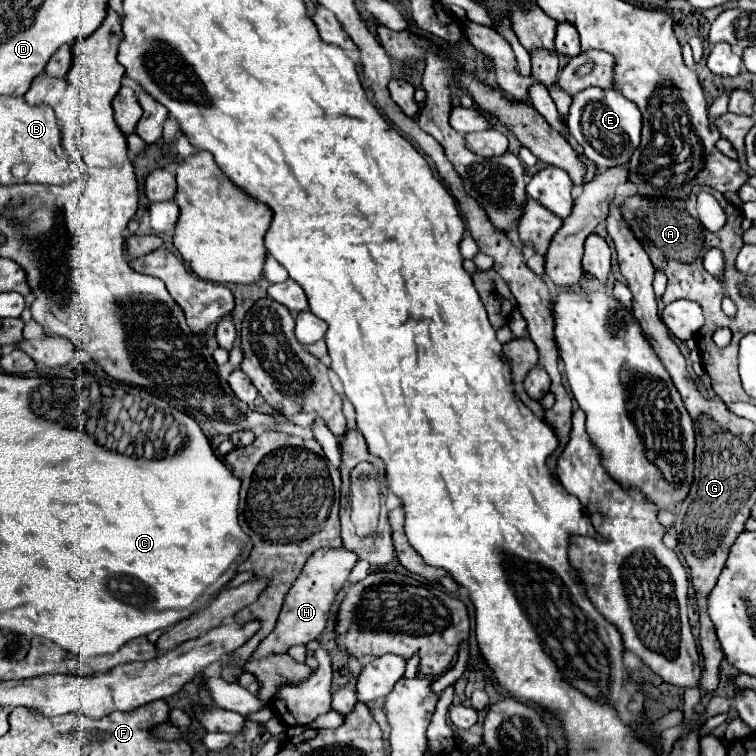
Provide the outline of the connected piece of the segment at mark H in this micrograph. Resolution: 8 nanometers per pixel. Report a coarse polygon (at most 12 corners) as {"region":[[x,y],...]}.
{"region":[[323,548],[251,658],[285,654],[325,630],[355,552]]}

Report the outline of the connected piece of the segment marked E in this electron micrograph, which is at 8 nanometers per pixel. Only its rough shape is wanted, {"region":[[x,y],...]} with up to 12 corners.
{"region":[[619,90],[573,96],[567,128],[597,168],[627,164],[641,112]]}

